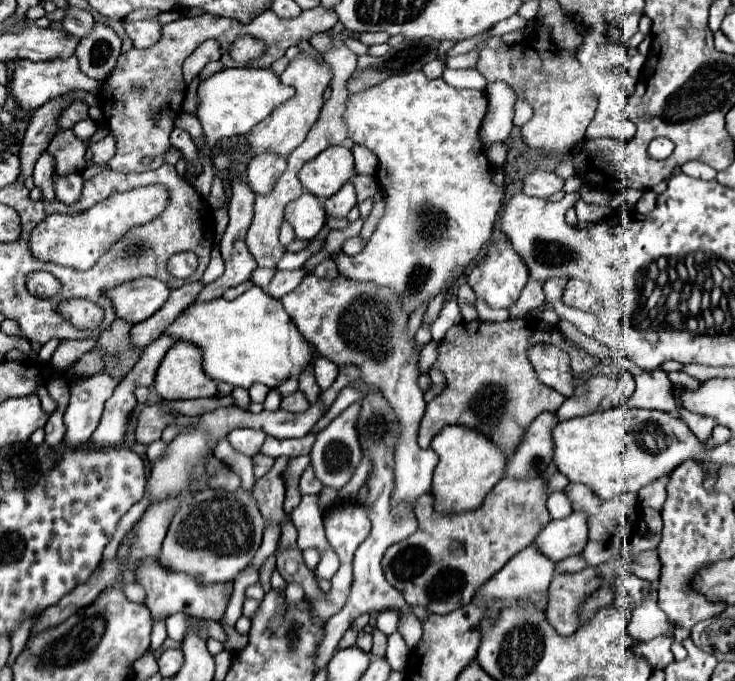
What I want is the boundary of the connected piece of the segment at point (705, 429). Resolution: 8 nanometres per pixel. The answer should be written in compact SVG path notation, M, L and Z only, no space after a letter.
M680 408L680 418L688 424L688 428L692 430L692 434L694 434L698 440L708 440L710 434L712 434L712 428L716 426L716 422L714 422L712 418L706 418L706 416L688 412L688 410L684 410L684 408Z

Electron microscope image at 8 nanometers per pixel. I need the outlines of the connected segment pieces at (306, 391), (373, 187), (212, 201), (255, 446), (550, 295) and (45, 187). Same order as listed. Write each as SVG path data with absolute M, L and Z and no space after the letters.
M308 368L308 370L300 376L300 386L298 386L298 390L306 396L306 400L308 400L310 404L314 404L316 398L320 396L320 388L318 388L318 384L316 384L316 380L314 380L312 368Z
M356 174L352 178L356 192L358 192L358 202L364 202L366 198L372 198L378 192L378 180L374 176L364 176L364 174Z
M214 177L212 184L213 185L209 196L207 197L207 201L215 210L217 210L225 204L226 197L224 194L223 185L221 185L223 182L220 178Z
M238 428L228 436L228 442L236 452L242 452L246 456L256 456L264 444L266 434L262 430L250 430L250 428Z
M554 277L547 280L543 286L546 302L548 302L552 308L556 308L556 310L558 310L560 306L564 306L564 304L558 304L558 302L560 302L560 298L562 298L562 290L564 290L566 282L568 282L567 277Z
M44 152L38 158L32 176L34 176L34 184L42 190L42 198L52 200L54 198L54 186L52 186L54 184L54 158L48 152Z

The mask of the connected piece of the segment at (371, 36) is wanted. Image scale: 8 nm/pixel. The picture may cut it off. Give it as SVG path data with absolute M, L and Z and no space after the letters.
M362 32L358 36L360 42L364 42L366 46L372 46L372 44L382 44L382 42L388 42L388 34L386 32Z

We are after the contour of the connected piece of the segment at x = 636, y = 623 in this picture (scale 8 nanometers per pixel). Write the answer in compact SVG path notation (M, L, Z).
M656 590L654 594L650 594L650 598L646 598L646 602L642 602L642 606L636 606L632 610L630 616L630 634L636 640L650 640L656 636L670 636L674 638L674 630L670 630L670 622L666 618L666 614L662 614L662 610L656 604Z

